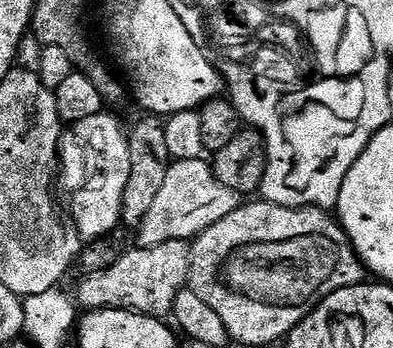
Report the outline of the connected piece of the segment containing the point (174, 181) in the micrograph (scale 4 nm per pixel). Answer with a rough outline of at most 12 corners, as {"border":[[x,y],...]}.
{"border":[[208,159],[170,163],[136,229],[142,248],[192,241],[239,207]]}

